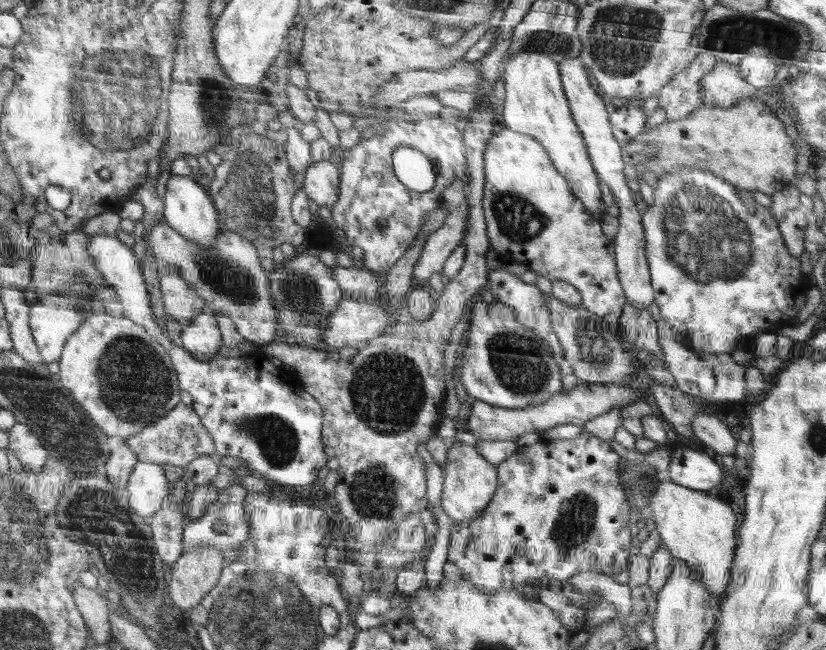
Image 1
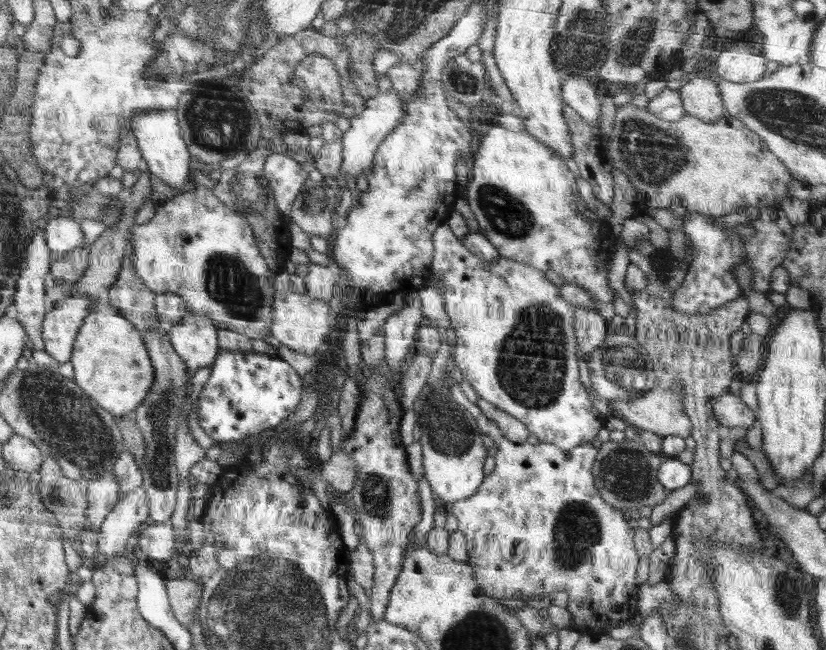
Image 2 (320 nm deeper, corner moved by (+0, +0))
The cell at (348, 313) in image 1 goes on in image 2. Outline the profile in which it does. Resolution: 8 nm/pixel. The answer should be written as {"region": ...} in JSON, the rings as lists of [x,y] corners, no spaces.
{"region":[[[287,272],[277,275],[276,286],[277,298],[274,299],[274,319],[271,334],[284,346],[306,356],[312,356],[318,352],[318,346],[322,346],[326,342],[328,332],[332,332],[330,306],[322,300],[308,297],[306,288],[302,294],[293,292]]]}

